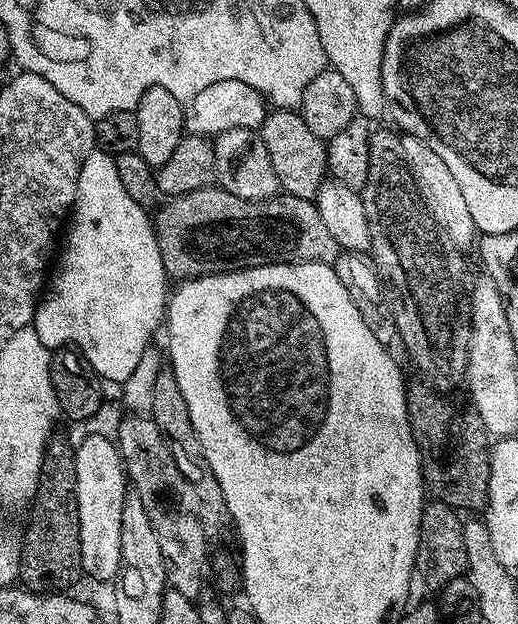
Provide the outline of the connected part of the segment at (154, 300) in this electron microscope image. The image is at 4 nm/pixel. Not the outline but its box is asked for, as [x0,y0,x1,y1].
[33,181,169,385]

